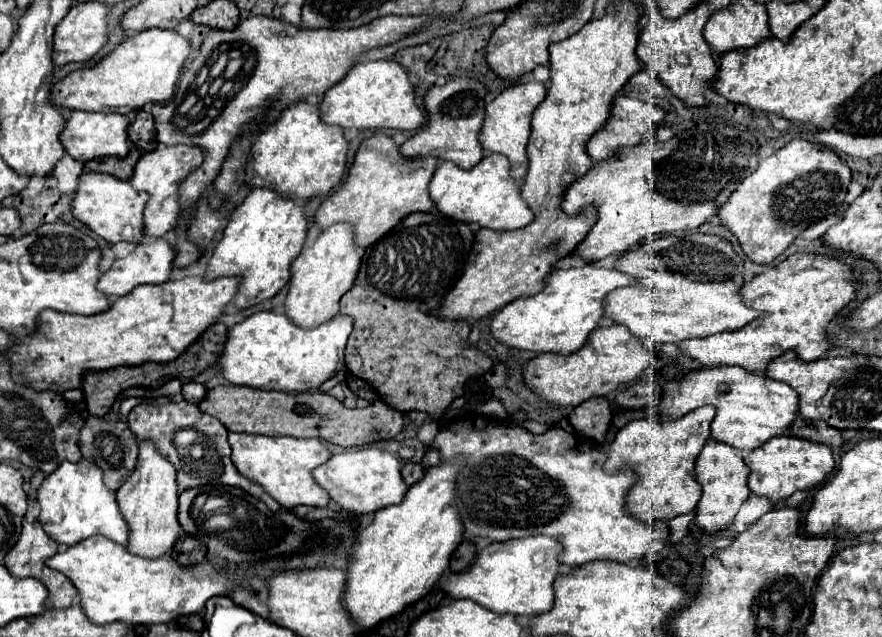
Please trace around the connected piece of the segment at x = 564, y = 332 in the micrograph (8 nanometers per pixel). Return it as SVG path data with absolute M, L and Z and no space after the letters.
M584 264L580 268L554 270L548 276L548 282L542 292L506 304L498 312L498 316L494 316L490 326L492 336L498 338L502 344L520 350L572 354L588 342L590 332L604 318L606 296L616 288L632 284L636 284L636 278L616 268L608 270Z

